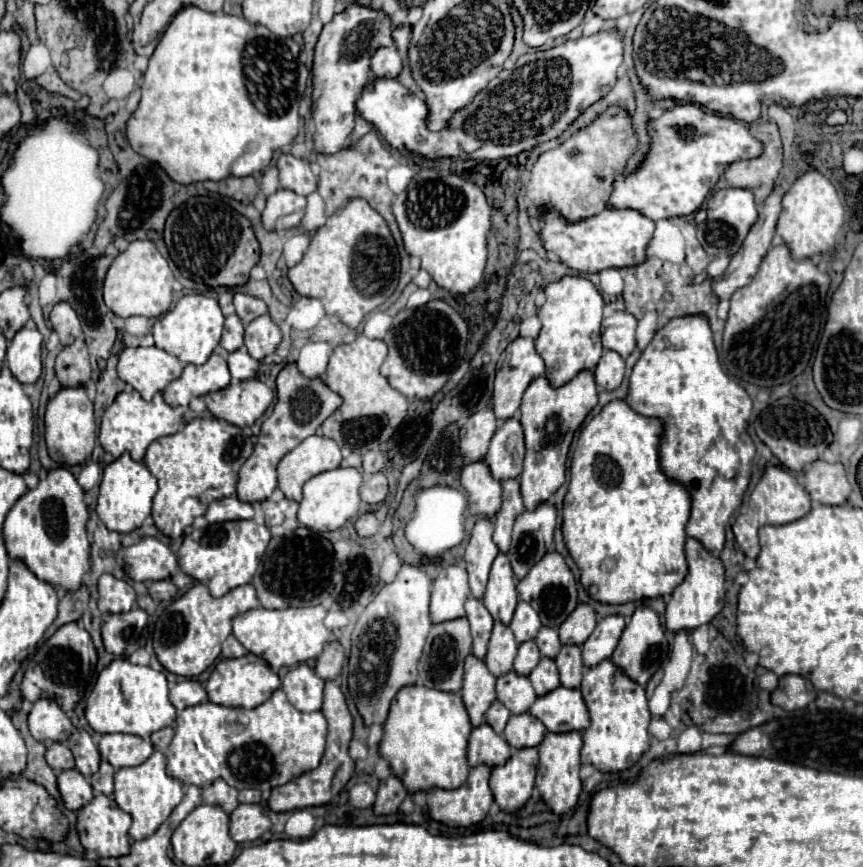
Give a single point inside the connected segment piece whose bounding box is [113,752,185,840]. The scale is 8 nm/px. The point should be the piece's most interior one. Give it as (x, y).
(145, 792)

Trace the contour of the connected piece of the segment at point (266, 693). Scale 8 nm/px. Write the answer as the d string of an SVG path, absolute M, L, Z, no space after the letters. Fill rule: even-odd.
M247 654L243 658L231 658L221 660L215 670L211 672L211 678L207 682L207 696L213 704L221 706L239 706L239 708L257 708L265 700L271 698L271 694L279 688L281 680L277 672L261 658Z

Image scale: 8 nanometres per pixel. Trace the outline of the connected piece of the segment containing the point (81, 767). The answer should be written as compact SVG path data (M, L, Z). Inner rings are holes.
M75 730L71 736L69 736L69 748L75 756L75 766L77 770L89 778L91 774L95 774L99 770L99 750L97 746L93 744L91 736L85 732L85 730Z

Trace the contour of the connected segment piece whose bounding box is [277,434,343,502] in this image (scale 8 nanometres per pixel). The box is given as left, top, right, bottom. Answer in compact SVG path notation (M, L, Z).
M319 434L309 436L279 462L279 488L289 500L299 502L303 484L315 474L339 468L341 460L341 448L335 440Z

